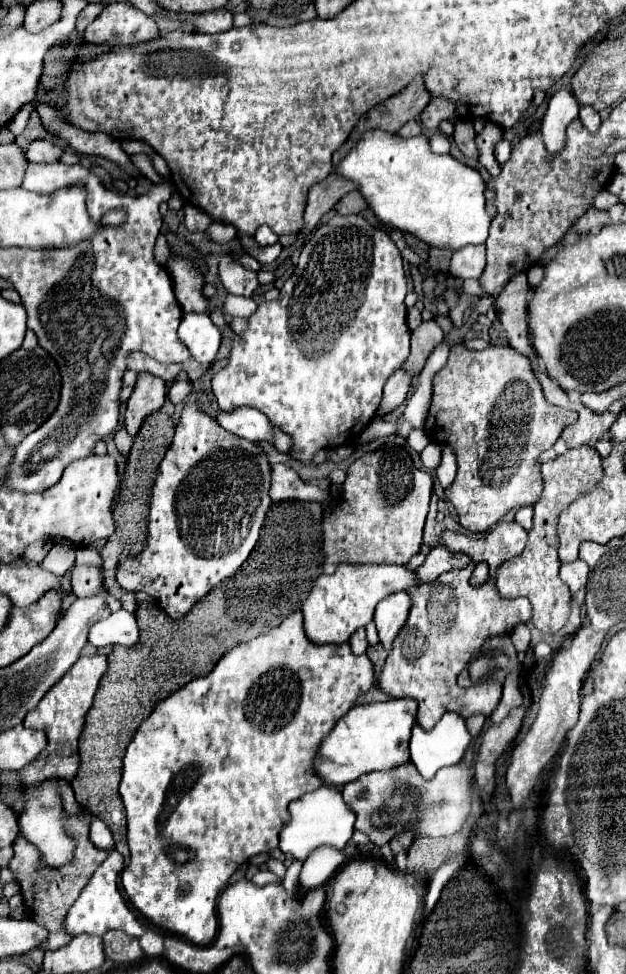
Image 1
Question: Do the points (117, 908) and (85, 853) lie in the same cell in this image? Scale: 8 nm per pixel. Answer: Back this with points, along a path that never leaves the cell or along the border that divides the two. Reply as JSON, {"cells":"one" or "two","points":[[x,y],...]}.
{"cells":"two","points":[[73,936],[66,932],[65,917],[79,898],[85,885],[87,885],[95,871],[99,868],[99,865],[109,857],[110,852]]}

